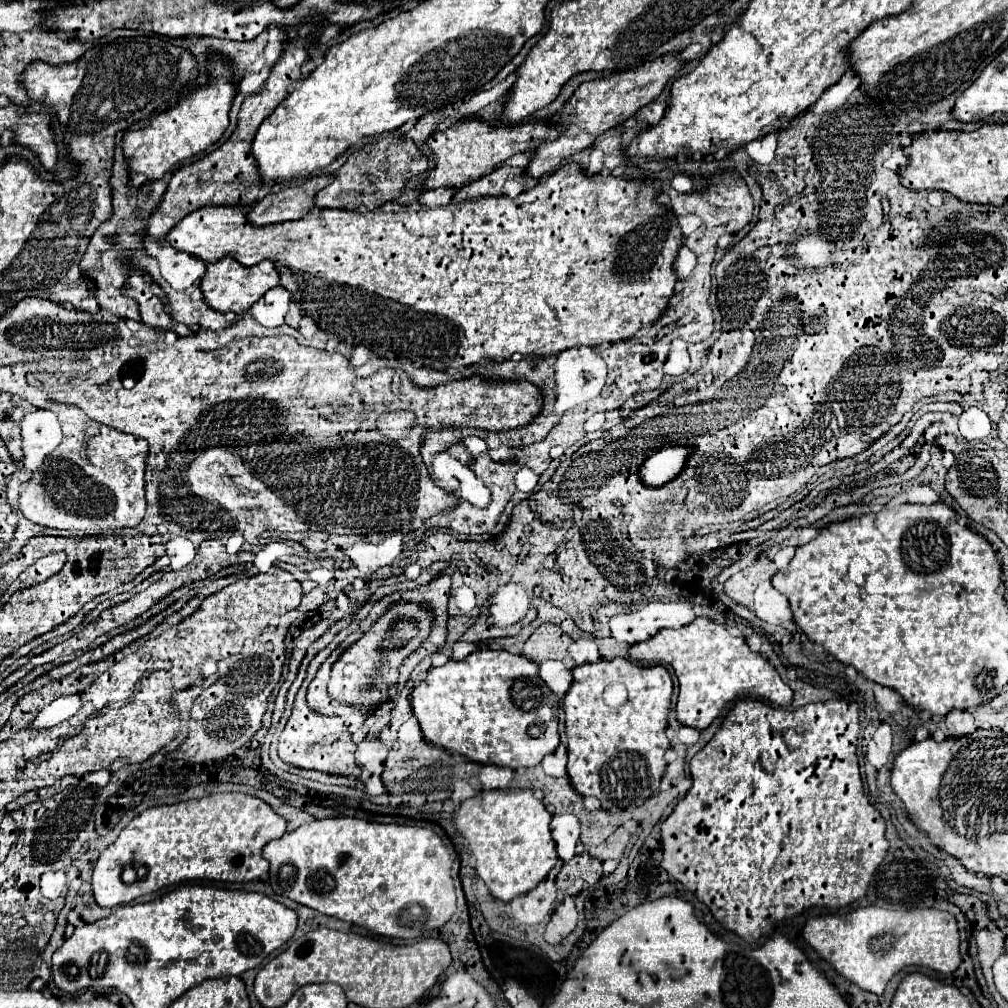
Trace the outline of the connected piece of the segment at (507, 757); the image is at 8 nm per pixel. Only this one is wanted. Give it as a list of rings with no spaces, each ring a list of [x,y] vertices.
[[[487,649],[473,651],[461,661],[449,659],[443,667],[431,667],[427,671],[427,677],[415,685],[411,697],[413,713],[421,725],[425,739],[451,753],[469,757],[475,763],[511,769],[535,767],[547,753],[553,753],[559,747],[559,697],[539,677],[539,665],[523,655],[513,655],[503,649]]]

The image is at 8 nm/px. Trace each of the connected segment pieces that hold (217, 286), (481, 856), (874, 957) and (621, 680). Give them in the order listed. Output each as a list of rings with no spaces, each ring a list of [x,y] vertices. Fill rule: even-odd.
[[[223,257],[215,263],[207,265],[207,273],[201,281],[201,291],[205,295],[205,301],[221,313],[233,311],[233,313],[245,313],[251,309],[251,305],[255,301],[259,301],[269,289],[279,285],[279,273],[273,265],[273,261],[261,261],[259,265],[253,267],[245,267],[239,261],[231,259],[231,257]]]
[[[531,789],[479,791],[461,803],[455,817],[455,827],[467,839],[475,857],[477,875],[485,881],[491,895],[501,901],[529,893],[559,861],[549,823],[551,813]]]
[[[871,905],[845,915],[823,915],[805,923],[803,937],[845,979],[875,995],[881,995],[889,979],[903,967],[921,965],[949,975],[961,963],[957,919],[933,907],[893,911]]]
[[[599,659],[595,663],[585,663],[573,669],[573,685],[565,695],[565,733],[569,739],[567,753],[567,773],[571,785],[583,797],[597,797],[605,811],[617,807],[625,809],[631,803],[641,803],[653,797],[659,789],[659,781],[665,773],[665,751],[671,747],[665,735],[667,715],[671,707],[673,681],[669,671],[663,665],[641,667],[627,659],[605,661]]]

